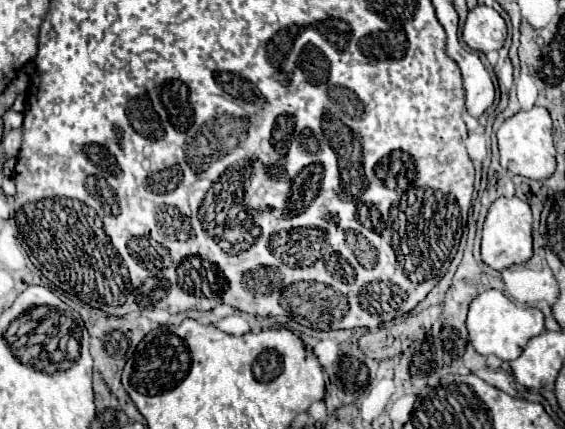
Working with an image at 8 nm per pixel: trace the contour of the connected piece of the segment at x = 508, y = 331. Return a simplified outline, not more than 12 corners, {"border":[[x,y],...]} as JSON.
{"border":[[503,291],[479,293],[467,313],[481,355],[517,359],[545,331],[543,313]]}

